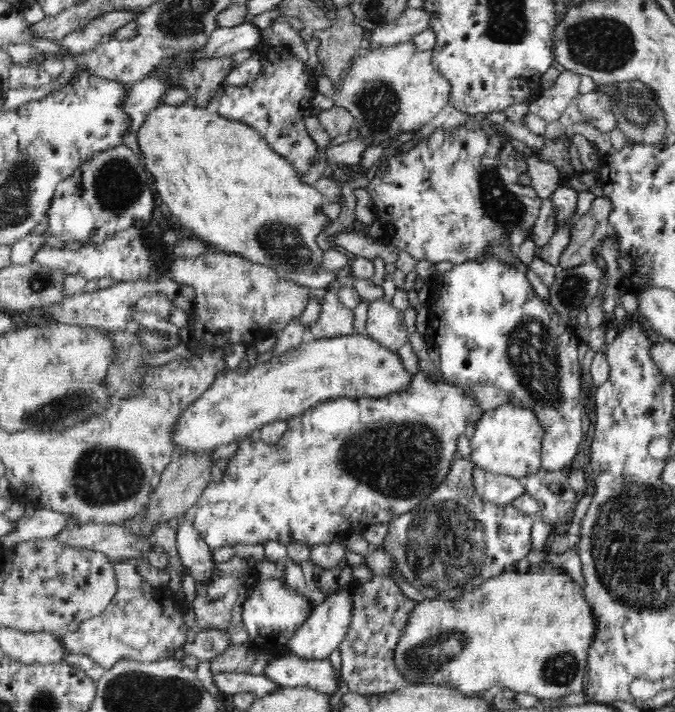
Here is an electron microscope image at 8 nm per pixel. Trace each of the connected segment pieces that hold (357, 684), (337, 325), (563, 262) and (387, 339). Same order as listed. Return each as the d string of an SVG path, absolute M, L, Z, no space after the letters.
M374 575L370 581L351 581L354 590L354 610L348 634L339 644L342 682L351 693L359 695L382 694L403 688L405 683L394 665L394 646L400 638L410 610L415 602L407 597L392 578Z
M329 288L318 295L322 304L320 317L308 328L307 337L320 339L353 335L353 312L339 301L336 289Z
M596 197L591 209L582 216L574 216L570 223L570 240L560 254L556 268L569 269L592 262L596 248L607 235L614 235L608 222L612 203L608 197Z
M383 298L369 301L365 335L395 353L409 342L402 312Z

